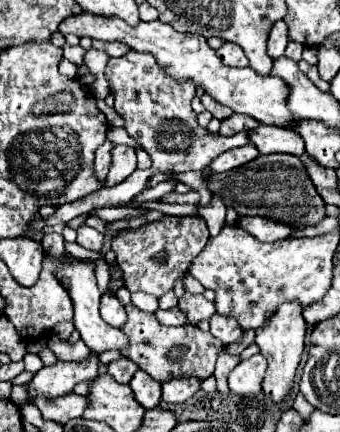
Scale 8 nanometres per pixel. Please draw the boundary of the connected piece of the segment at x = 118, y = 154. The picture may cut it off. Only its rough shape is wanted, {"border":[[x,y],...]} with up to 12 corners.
{"border":[[114,146],[106,186],[124,182],[136,170],[136,152]]}

